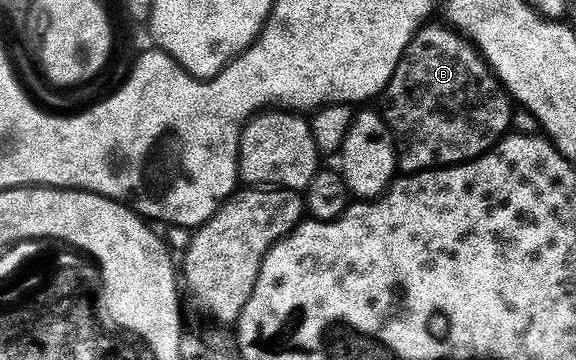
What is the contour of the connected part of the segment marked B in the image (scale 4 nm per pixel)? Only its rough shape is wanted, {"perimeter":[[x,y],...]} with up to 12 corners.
{"perimeter":[[416,32],[382,96],[404,173],[477,159],[513,100],[459,34]]}

